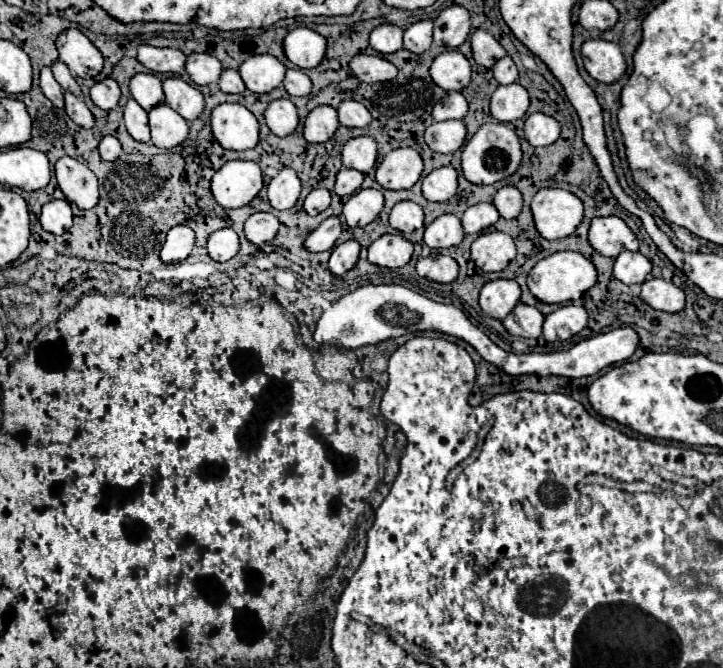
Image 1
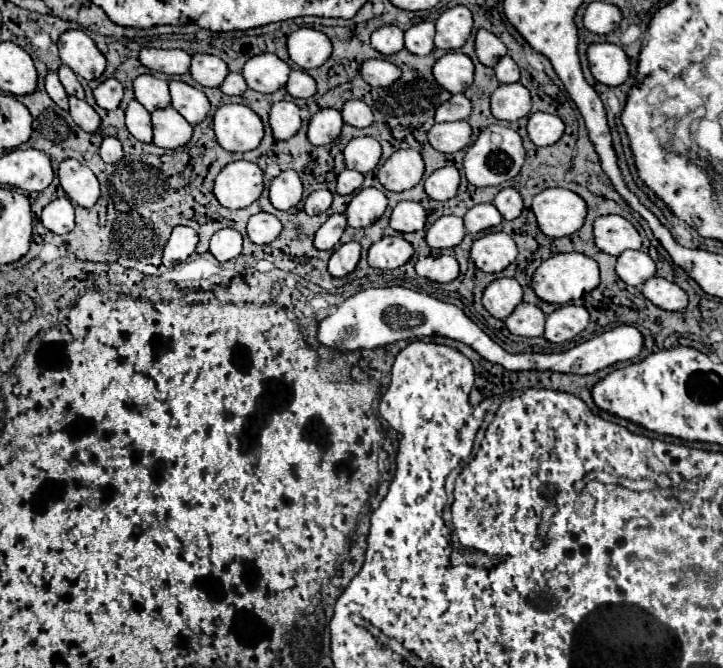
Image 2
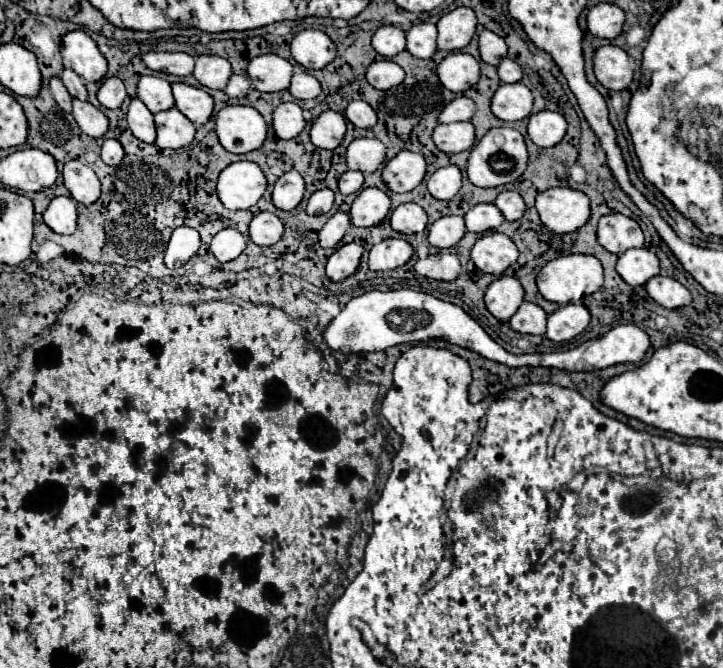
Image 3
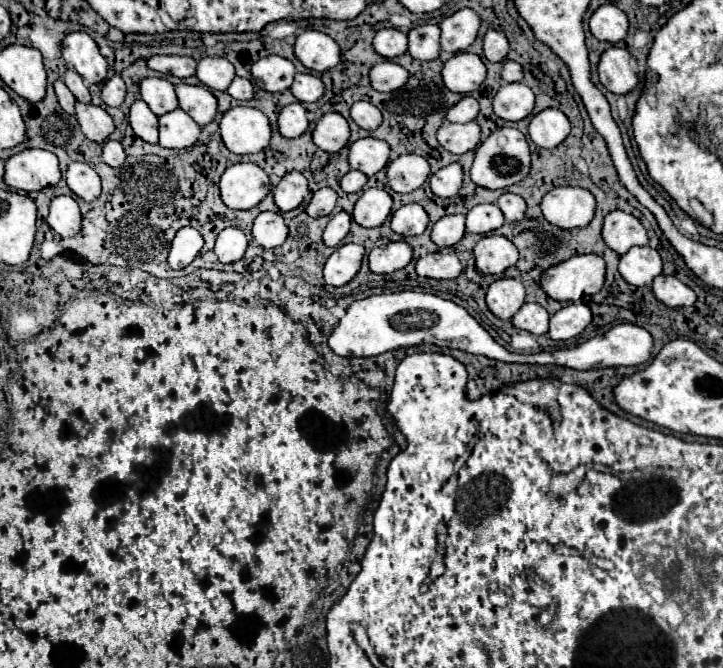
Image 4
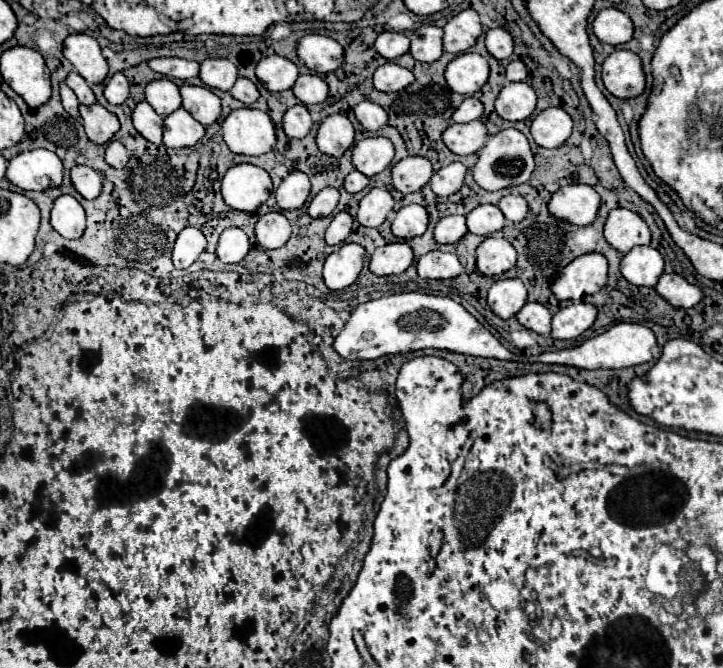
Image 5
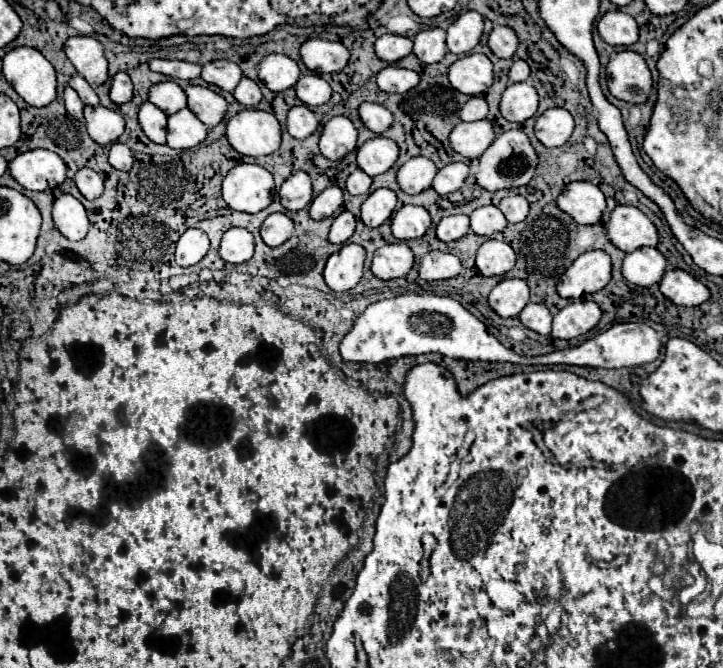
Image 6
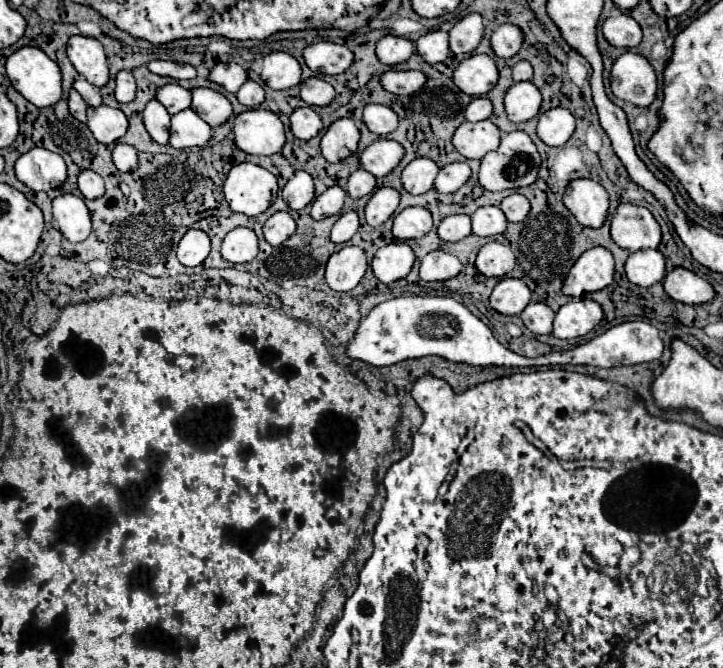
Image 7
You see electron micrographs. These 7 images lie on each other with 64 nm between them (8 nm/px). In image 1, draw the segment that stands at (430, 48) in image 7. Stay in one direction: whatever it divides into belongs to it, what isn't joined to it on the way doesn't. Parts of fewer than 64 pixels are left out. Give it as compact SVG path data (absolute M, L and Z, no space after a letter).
M420 20L416 24L412 24L410 28L406 28L404 32L404 48L414 52L414 54L422 54L432 46L432 20Z

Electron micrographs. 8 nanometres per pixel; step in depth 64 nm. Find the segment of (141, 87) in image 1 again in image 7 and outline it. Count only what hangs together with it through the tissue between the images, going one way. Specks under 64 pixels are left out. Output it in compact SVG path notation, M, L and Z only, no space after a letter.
M166 84L156 92L156 100L162 102L170 114L178 114L178 112L190 108L192 92L178 84Z

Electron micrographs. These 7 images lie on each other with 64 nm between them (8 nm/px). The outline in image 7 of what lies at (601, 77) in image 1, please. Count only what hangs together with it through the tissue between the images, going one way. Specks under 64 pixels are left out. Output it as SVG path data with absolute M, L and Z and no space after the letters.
M634 52L622 54L612 66L612 84L614 96L636 106L650 106L656 100L658 80L650 62Z

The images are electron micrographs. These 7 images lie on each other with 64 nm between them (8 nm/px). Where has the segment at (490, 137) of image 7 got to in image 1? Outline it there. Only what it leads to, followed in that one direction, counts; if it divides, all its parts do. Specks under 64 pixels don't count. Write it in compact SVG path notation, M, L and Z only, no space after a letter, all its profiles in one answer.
M446 120L446 122L434 122L428 130L426 130L426 144L434 150L434 152L456 152L458 148L462 148L464 140L466 140L466 124L462 120Z

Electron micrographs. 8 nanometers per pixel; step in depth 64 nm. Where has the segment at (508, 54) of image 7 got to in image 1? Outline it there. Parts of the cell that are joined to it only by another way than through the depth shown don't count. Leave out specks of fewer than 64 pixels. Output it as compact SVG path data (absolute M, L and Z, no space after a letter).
M476 30L472 34L472 52L474 60L484 68L492 68L492 64L506 54L502 44L486 30Z

